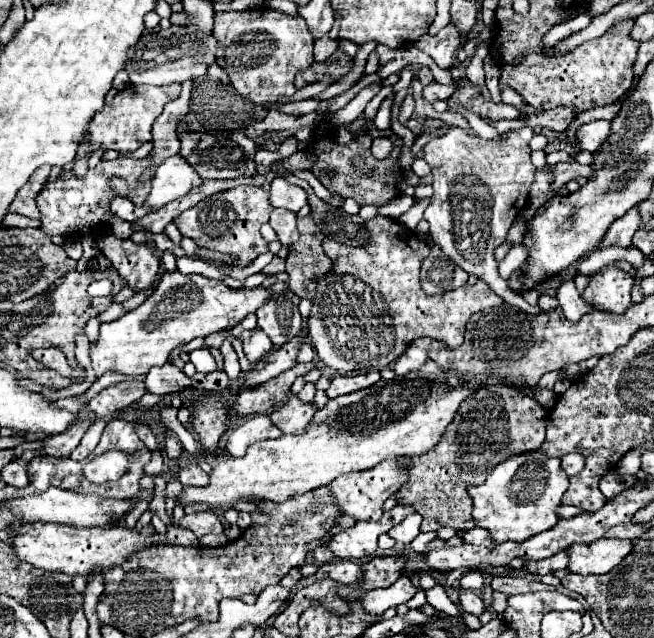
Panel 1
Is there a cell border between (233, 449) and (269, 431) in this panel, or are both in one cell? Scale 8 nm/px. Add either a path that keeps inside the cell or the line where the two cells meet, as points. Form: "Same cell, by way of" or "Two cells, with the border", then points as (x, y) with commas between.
Same cell, by way of (259, 436)

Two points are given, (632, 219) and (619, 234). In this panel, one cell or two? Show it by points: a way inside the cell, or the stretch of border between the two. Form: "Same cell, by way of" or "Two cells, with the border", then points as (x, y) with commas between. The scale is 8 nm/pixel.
Same cell, by way of (627, 229)

